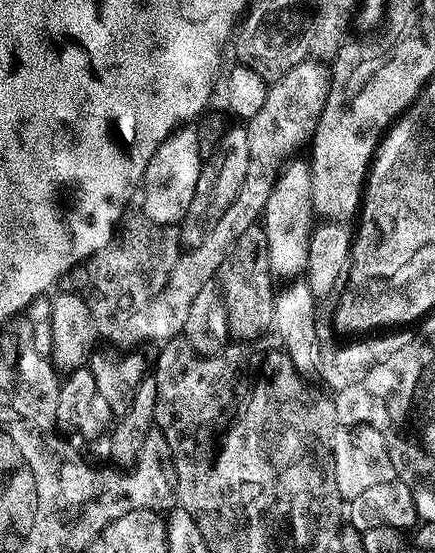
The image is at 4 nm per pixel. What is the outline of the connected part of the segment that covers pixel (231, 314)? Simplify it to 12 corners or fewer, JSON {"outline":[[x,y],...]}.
{"outline":[[248,227],[216,284],[230,337],[253,342],[274,319],[265,231]]}

